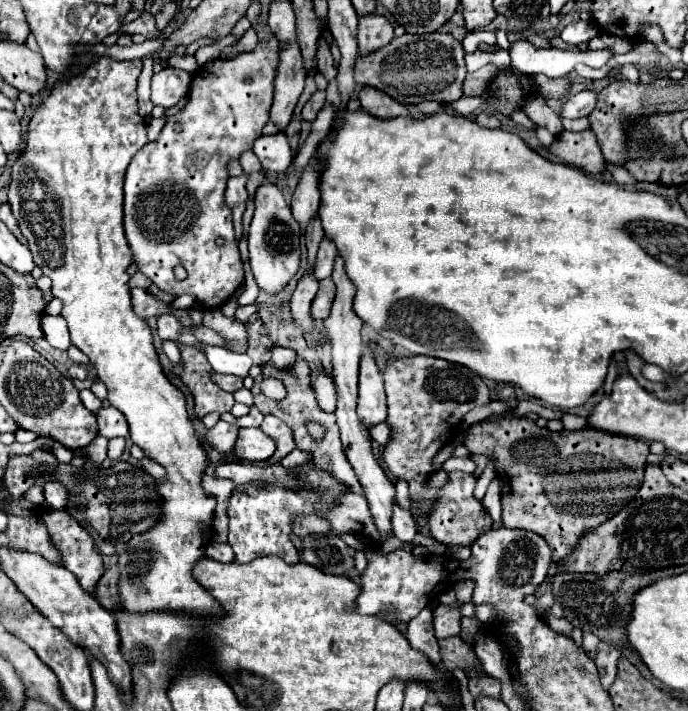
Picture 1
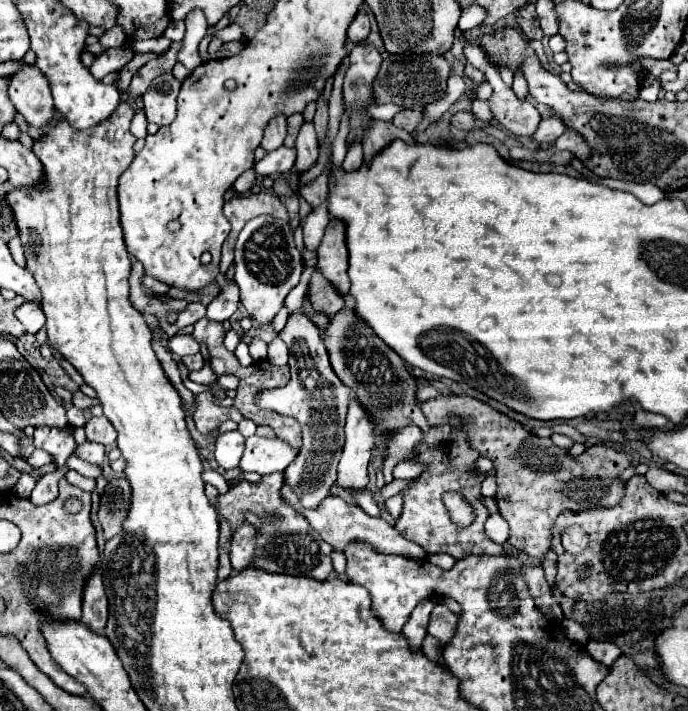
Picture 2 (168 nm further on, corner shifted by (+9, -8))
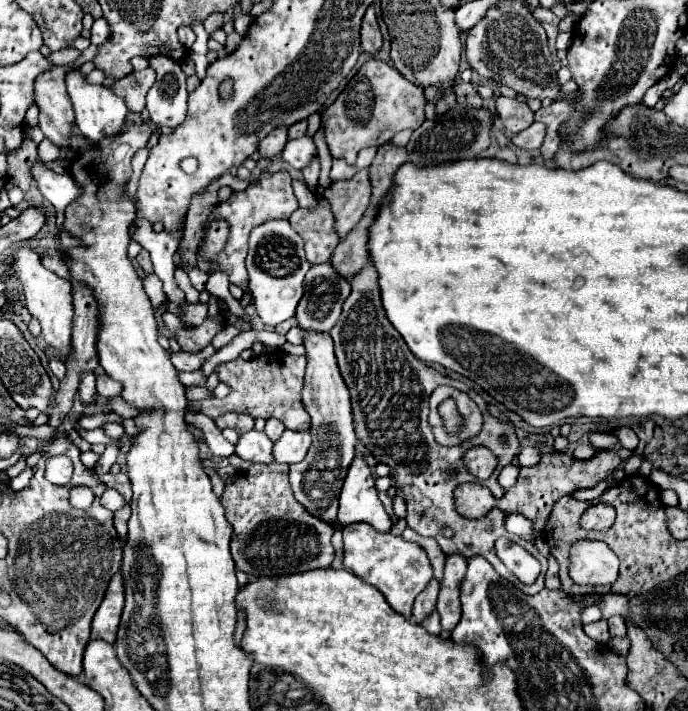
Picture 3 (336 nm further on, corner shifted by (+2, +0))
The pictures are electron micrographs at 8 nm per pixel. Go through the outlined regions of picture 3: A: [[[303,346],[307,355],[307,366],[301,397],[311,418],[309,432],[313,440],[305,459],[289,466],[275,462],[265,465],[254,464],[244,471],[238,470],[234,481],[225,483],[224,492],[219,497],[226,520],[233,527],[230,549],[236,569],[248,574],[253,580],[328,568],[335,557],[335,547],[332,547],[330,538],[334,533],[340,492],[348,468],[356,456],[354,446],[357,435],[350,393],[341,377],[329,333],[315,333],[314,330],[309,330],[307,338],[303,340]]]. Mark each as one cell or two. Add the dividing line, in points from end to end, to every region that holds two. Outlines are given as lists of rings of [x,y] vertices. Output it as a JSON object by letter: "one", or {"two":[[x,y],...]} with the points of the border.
{"A":{"two":[[289,466],[288,481],[293,497],[307,512],[333,525]]}}

